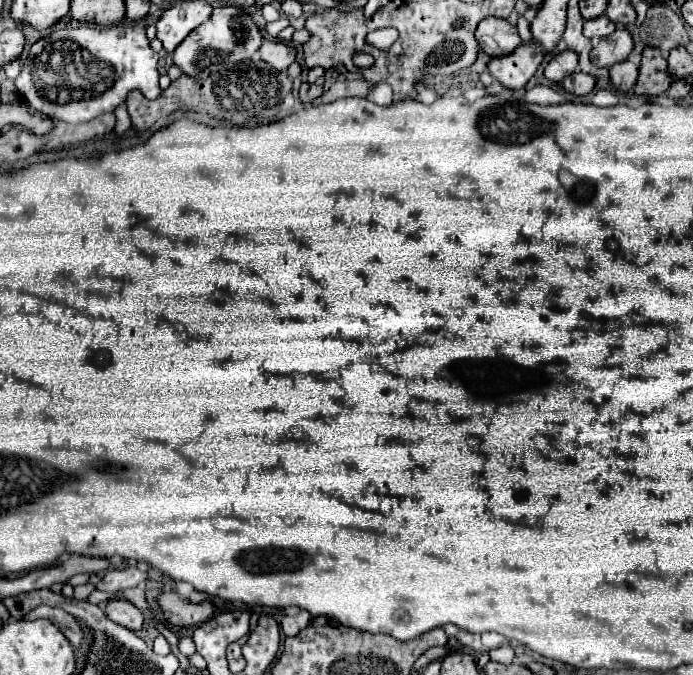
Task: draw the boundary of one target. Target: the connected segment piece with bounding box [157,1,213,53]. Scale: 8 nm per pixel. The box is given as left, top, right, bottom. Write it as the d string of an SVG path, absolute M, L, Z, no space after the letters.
M177 1L173 7L165 9L157 21L157 37L163 49L173 53L173 49L203 21L209 19L213 7L207 1Z

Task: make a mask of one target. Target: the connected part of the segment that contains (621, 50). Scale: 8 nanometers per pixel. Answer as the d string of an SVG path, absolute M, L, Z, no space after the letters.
M617 27L609 37L601 39L595 47L597 59L591 59L597 67L611 67L619 61L625 61L627 55L633 51L631 33L625 27Z

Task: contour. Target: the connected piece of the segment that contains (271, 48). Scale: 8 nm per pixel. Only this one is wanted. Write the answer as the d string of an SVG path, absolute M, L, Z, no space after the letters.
M265 39L259 51L261 51L261 59L273 65L277 71L285 71L297 57L297 51L289 43L271 41L271 39Z

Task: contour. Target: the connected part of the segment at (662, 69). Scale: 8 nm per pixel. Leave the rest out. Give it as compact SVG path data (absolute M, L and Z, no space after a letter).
M645 47L641 67L639 67L639 79L635 83L635 93L645 97L661 95L669 89L671 81L673 79L669 77L667 61L661 55L661 51L653 47Z

